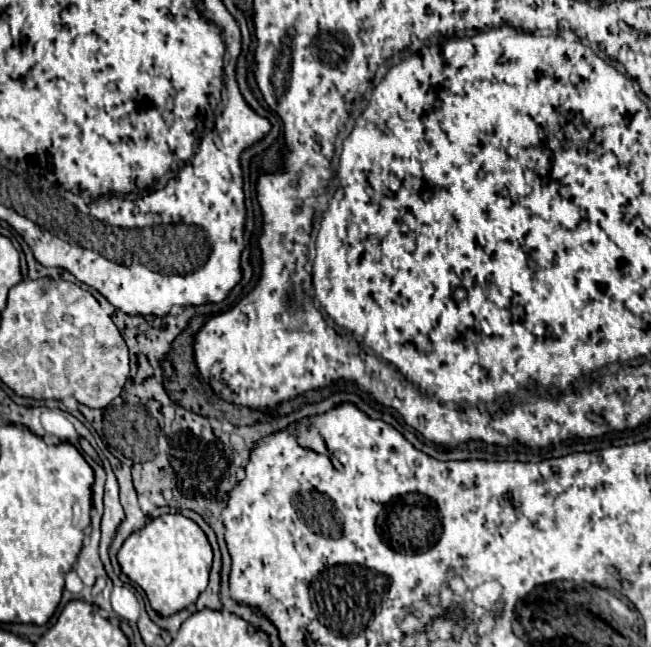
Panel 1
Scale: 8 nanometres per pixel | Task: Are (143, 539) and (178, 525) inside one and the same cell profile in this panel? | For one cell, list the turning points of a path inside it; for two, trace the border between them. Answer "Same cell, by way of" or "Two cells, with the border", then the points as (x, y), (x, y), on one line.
Same cell, by way of (147, 548)

